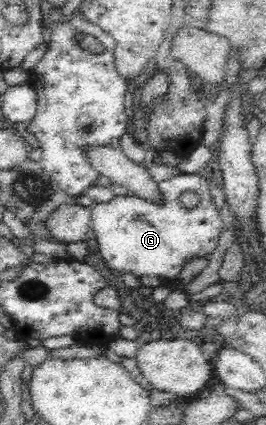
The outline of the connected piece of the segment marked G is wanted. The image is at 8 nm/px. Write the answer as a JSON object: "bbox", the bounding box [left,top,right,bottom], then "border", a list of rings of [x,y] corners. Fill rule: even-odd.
{"bbox":[91,174,223,283],"border":[[[177,174],[159,183],[160,198],[147,200],[135,194],[115,196],[111,201],[91,206],[91,229],[95,233],[97,247],[105,266],[120,276],[133,275],[136,278],[157,277],[162,283],[177,282],[190,260],[211,260],[219,246],[219,237],[223,231],[223,215],[217,208],[213,195],[208,187],[208,180],[199,174]],[[193,189],[201,196],[198,206],[187,210],[179,204],[177,197],[182,191]]]}

